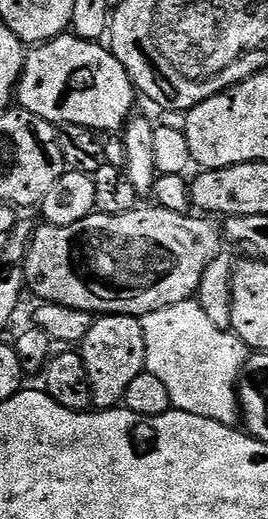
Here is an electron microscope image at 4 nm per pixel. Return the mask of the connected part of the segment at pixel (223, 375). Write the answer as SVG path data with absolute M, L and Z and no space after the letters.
M194 298L173 303L164 310L152 311L141 317L141 321L145 338L146 371L154 374L167 387L171 407L178 412L235 425L240 416L237 387L250 357L250 349L245 342L233 331L217 328L204 312L199 301Z

